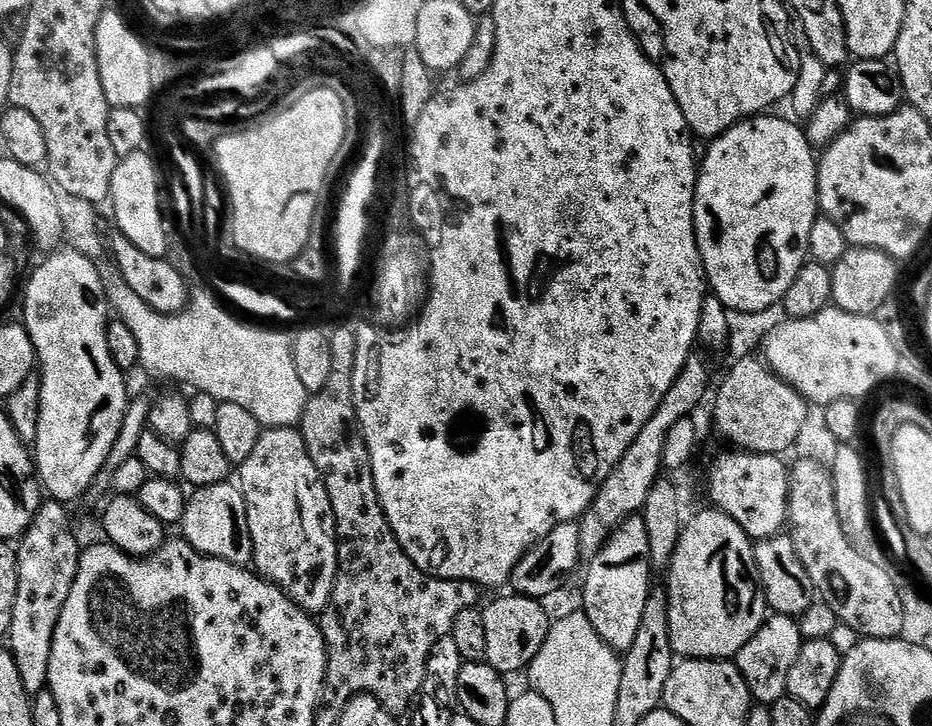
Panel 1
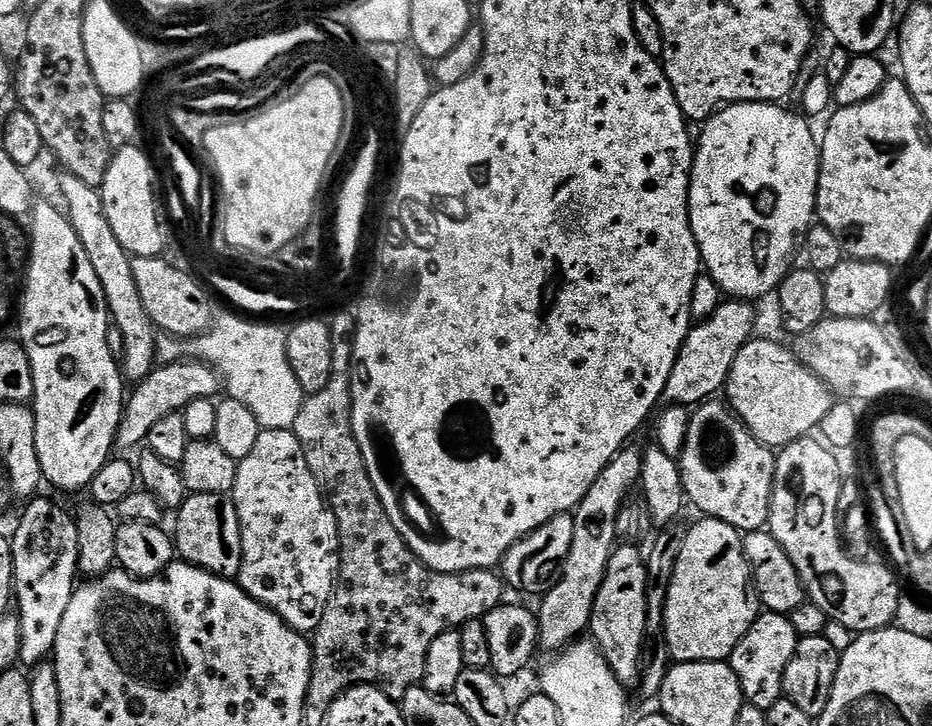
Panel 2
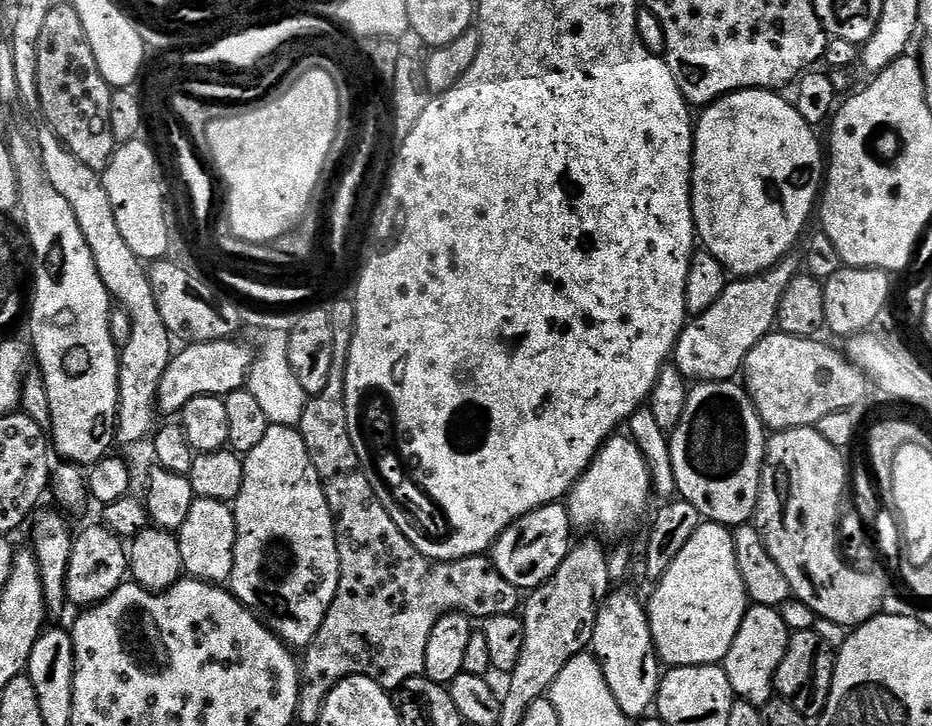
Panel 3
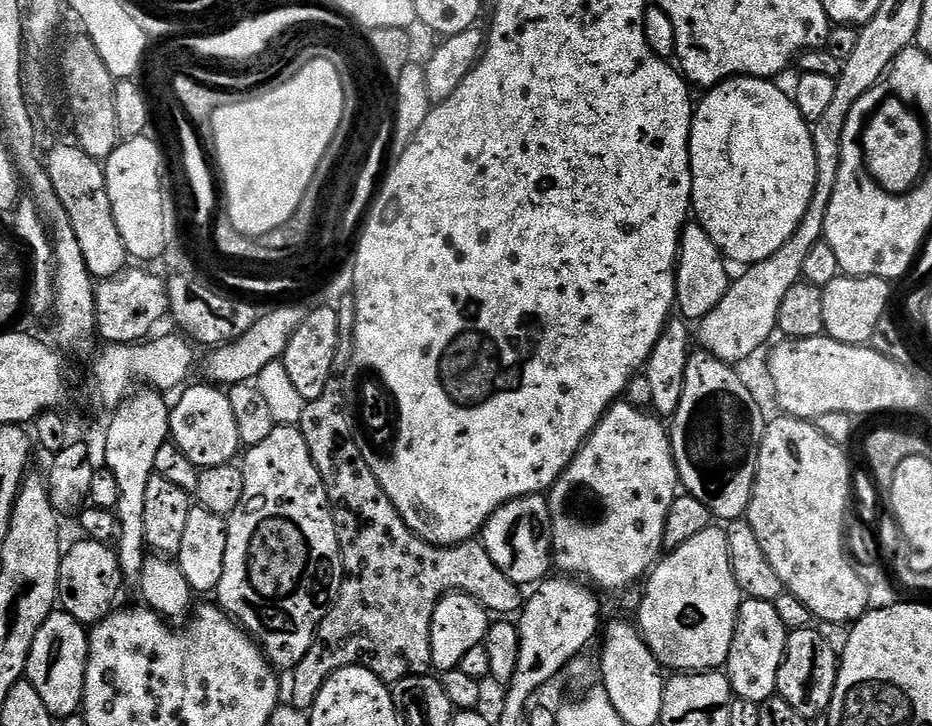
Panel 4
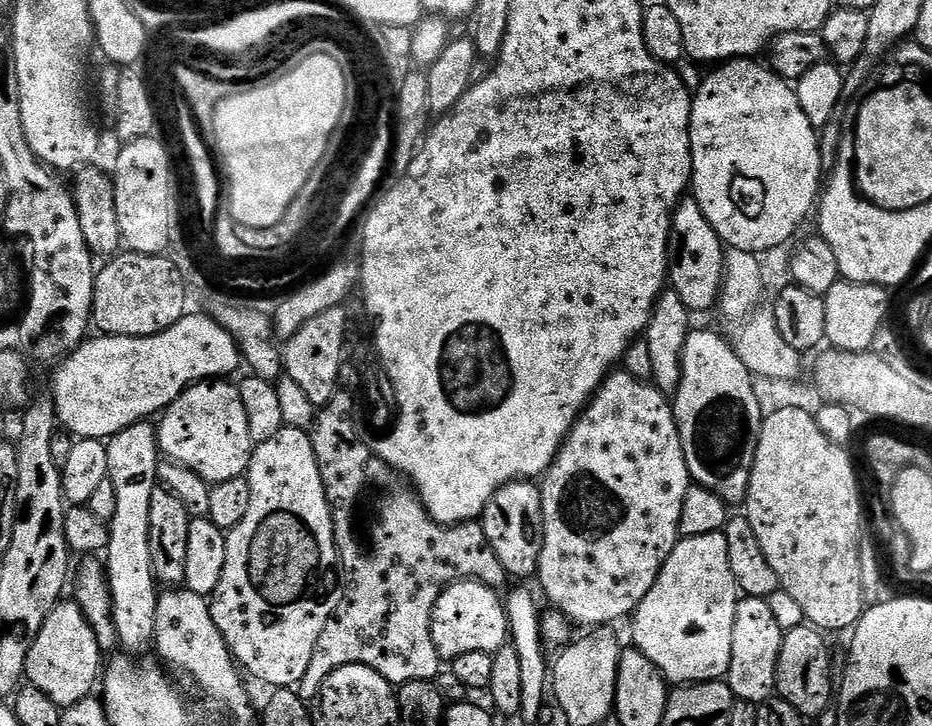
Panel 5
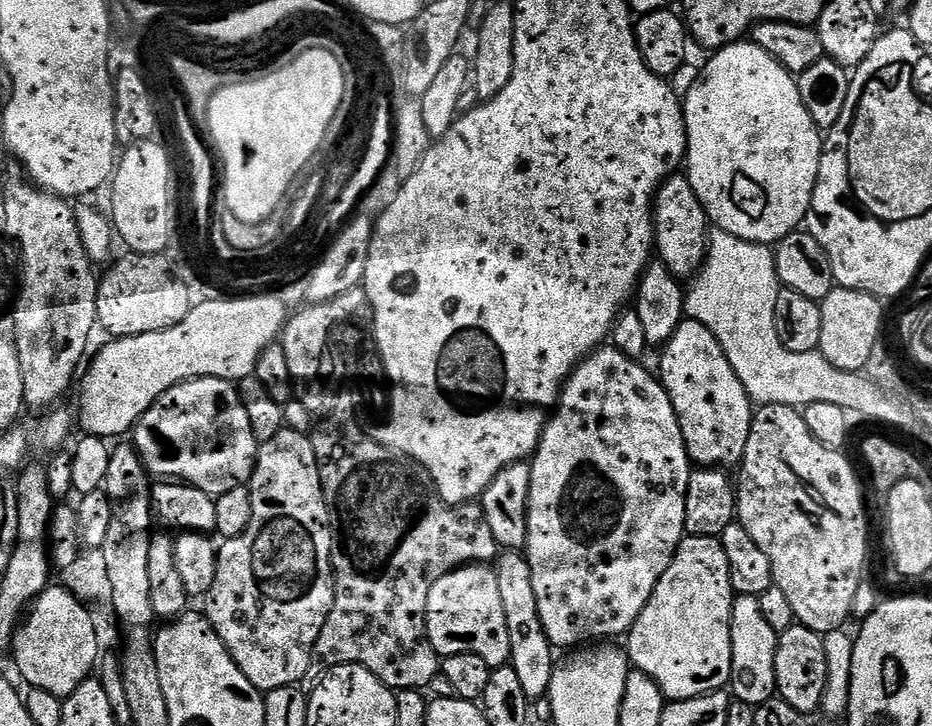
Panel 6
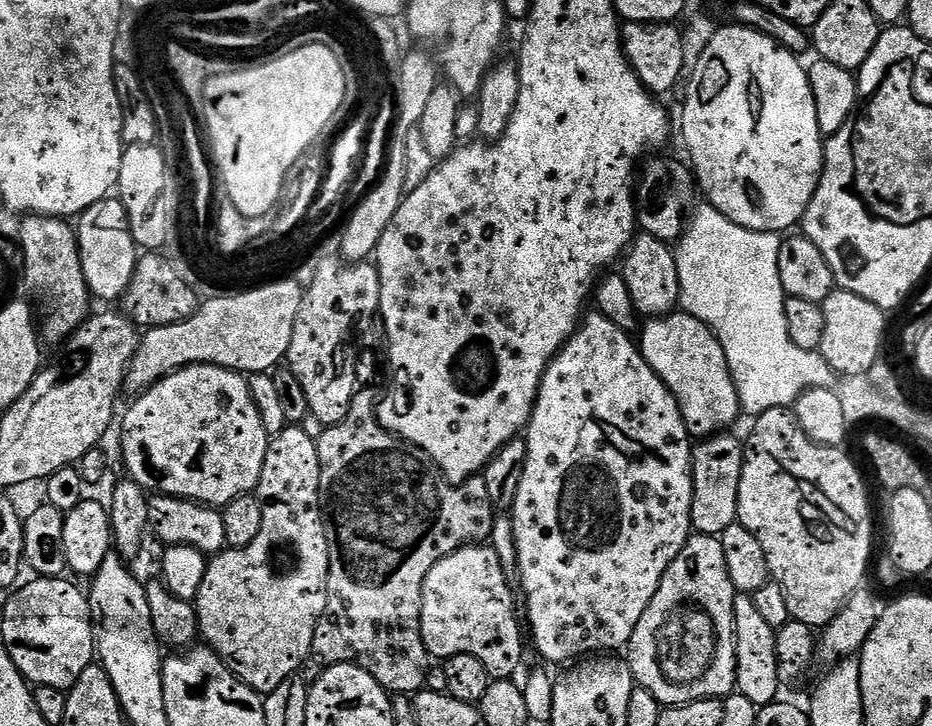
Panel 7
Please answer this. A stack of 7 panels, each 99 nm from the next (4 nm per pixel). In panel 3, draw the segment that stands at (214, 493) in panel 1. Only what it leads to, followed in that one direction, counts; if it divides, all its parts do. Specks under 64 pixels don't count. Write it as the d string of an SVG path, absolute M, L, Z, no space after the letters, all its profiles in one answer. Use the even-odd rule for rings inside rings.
M198 498L190 506L190 514L186 514L186 522L180 527L178 539L182 566L191 579L218 585L231 581L236 545L236 514L232 504Z

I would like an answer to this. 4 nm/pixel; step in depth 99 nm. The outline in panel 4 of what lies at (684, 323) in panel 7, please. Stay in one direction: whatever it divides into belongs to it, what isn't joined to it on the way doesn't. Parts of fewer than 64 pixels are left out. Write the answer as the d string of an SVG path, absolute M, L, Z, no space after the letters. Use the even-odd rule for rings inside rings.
M696 350L686 366L682 406L670 420L672 453L683 491L698 498L717 521L741 519L748 511L758 470L766 415L737 369Z

